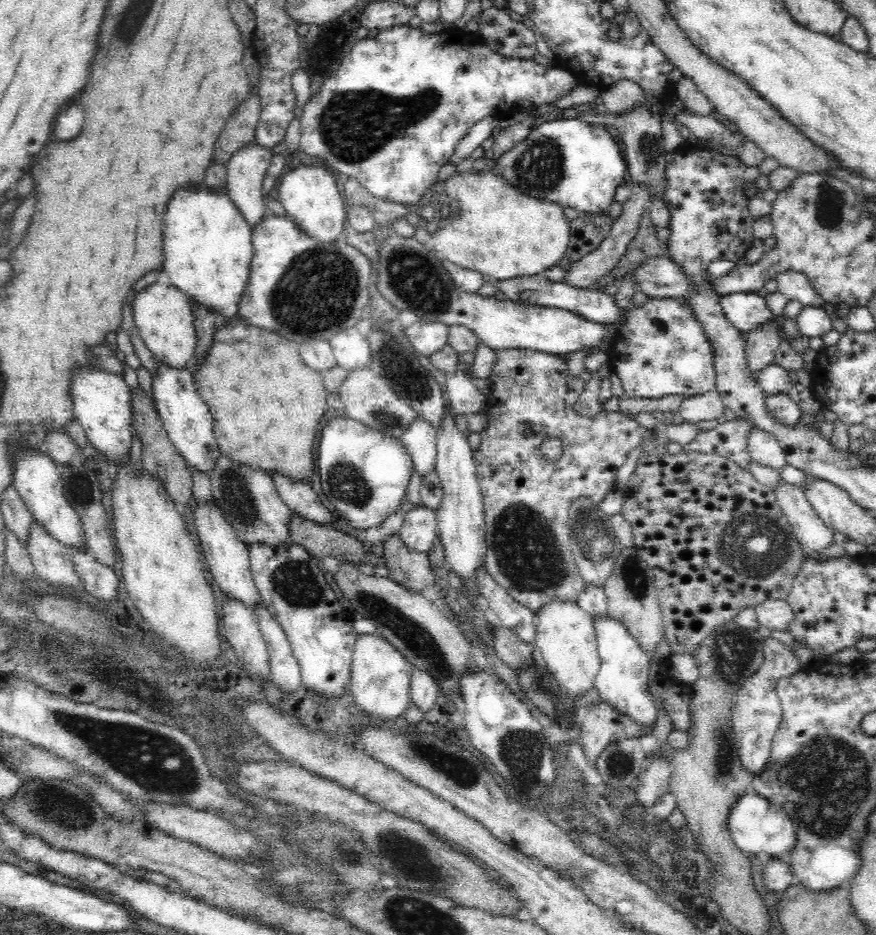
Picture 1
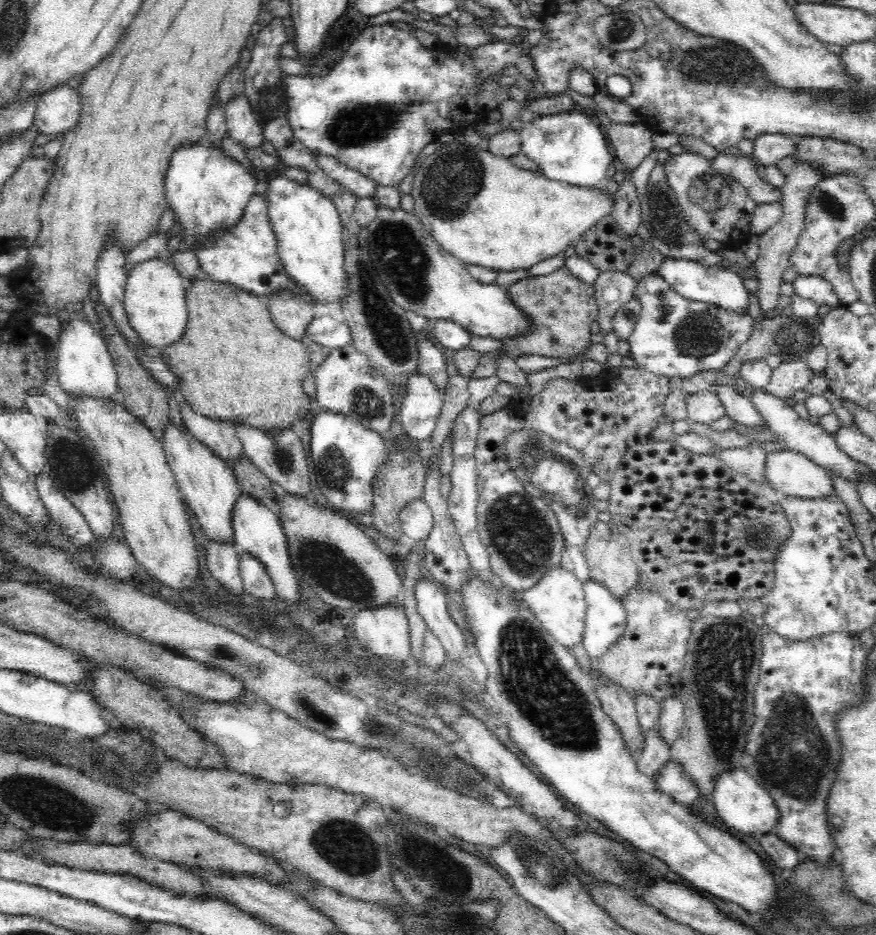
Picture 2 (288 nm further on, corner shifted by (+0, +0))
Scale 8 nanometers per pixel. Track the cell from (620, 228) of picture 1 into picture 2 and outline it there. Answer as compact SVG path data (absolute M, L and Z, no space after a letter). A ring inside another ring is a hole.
M606 270L600 272L598 280L596 280L596 304L598 304L598 324L600 324L600 332L604 336L608 336L608 332L612 332L612 318L614 314L632 300L634 294L634 286L638 284L636 278L632 278L628 272L614 272L614 270Z

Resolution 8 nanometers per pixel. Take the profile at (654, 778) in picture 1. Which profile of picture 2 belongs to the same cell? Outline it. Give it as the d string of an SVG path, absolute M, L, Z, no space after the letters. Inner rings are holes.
M676 696L668 698L660 710L660 720L654 726L654 734L660 736L662 742L672 746L684 732L684 704Z

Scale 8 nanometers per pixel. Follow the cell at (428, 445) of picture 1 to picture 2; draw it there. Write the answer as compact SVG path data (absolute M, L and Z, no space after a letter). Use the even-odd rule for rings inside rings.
M412 372L406 398L402 400L402 430L410 440L422 442L436 430L440 412L444 406L444 394L424 376L422 372Z

